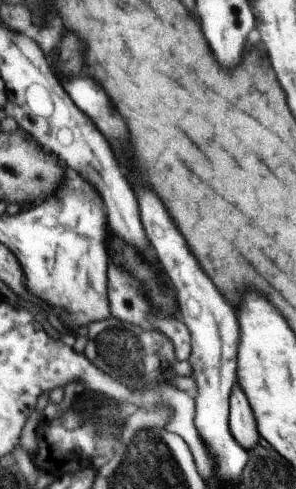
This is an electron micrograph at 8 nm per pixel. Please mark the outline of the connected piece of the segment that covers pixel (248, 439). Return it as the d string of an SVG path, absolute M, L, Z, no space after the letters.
M238 386L232 388L232 396L230 396L229 429L234 440L247 452L254 451L258 446L260 434L256 430L256 418L252 414L252 408L244 392Z

